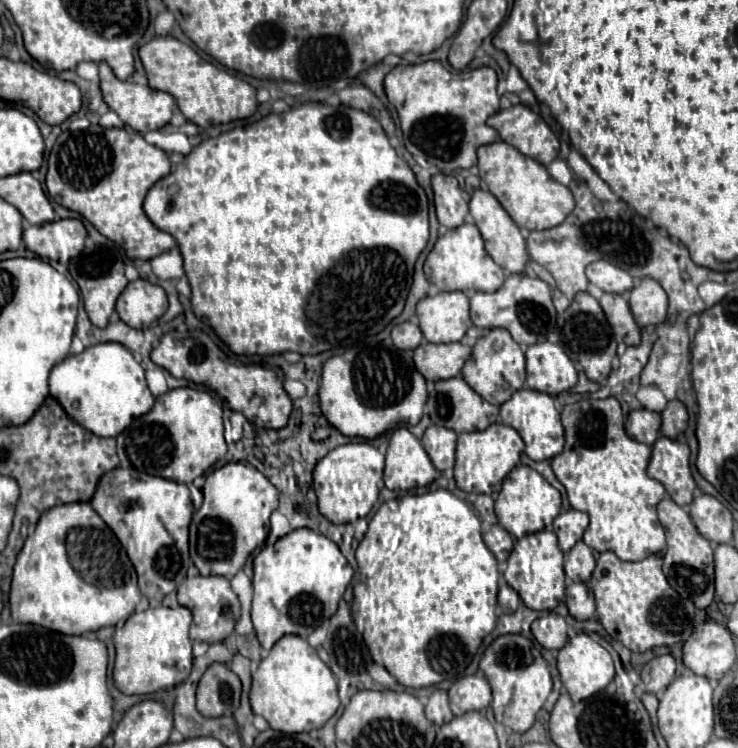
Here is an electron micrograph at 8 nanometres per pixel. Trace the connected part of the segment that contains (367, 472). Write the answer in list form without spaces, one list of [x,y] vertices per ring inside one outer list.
[[[366,441],[346,443],[346,445],[332,449],[314,467],[312,489],[318,497],[320,513],[336,525],[366,517],[378,499],[378,493],[380,493],[378,485],[382,481],[382,469],[384,469],[384,455]]]

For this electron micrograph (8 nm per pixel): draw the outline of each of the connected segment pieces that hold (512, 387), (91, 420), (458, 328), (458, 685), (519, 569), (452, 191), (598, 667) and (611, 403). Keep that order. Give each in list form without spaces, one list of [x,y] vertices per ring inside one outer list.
[[[490,329],[486,335],[482,335],[474,349],[472,349],[472,357],[464,363],[462,369],[462,377],[464,381],[468,381],[468,385],[480,393],[480,397],[484,397],[488,403],[492,405],[502,405],[504,401],[508,401],[512,397],[514,391],[522,389],[526,383],[526,361],[524,361],[524,351],[520,349],[520,345],[510,337],[510,333],[506,329]]]
[[[74,337],[70,351],[74,355],[68,355],[50,371],[49,394],[60,401],[68,417],[72,417],[80,427],[98,437],[116,437],[136,417],[152,409],[154,397],[146,385],[144,369],[132,353],[124,349],[124,345],[100,343],[84,349],[82,341]]]
[[[462,291],[424,297],[416,305],[416,315],[424,339],[430,343],[460,341],[472,325],[468,297]]]
[[[480,671],[454,681],[448,691],[448,697],[450,697],[450,709],[454,715],[460,715],[472,709],[476,711],[486,709],[492,701],[490,685]]]
[[[538,531],[524,535],[514,543],[514,549],[507,559],[504,579],[506,585],[510,585],[524,601],[526,607],[536,609],[536,611],[550,611],[554,609],[566,593],[566,583],[564,583],[564,553],[558,547],[556,535],[552,531]]]
[[[436,173],[432,177],[432,193],[440,225],[444,225],[446,229],[462,225],[468,213],[468,201],[462,197],[458,181],[452,175]]]
[[[578,633],[576,637],[572,637],[558,653],[558,671],[560,671],[560,679],[564,683],[564,687],[568,689],[570,697],[574,703],[588,699],[590,695],[602,691],[614,677],[614,663],[610,653],[598,645],[592,637],[588,637],[586,633]]]
[[[614,397],[584,399],[562,409],[566,443],[550,465],[558,481],[566,487],[574,509],[590,515],[584,543],[594,551],[612,551],[624,561],[640,561],[654,553],[664,553],[664,529],[656,517],[656,505],[666,489],[646,475],[650,447],[630,439],[624,431],[624,415]]]

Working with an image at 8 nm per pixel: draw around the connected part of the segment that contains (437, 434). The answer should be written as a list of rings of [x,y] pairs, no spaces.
[[[430,425],[420,439],[424,451],[438,471],[454,467],[454,449],[456,449],[456,433],[446,427]]]

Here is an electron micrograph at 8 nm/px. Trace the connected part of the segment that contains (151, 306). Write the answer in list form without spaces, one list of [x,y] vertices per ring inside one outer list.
[[[136,279],[126,285],[116,301],[116,313],[134,329],[148,329],[168,307],[166,293],[160,285]]]

